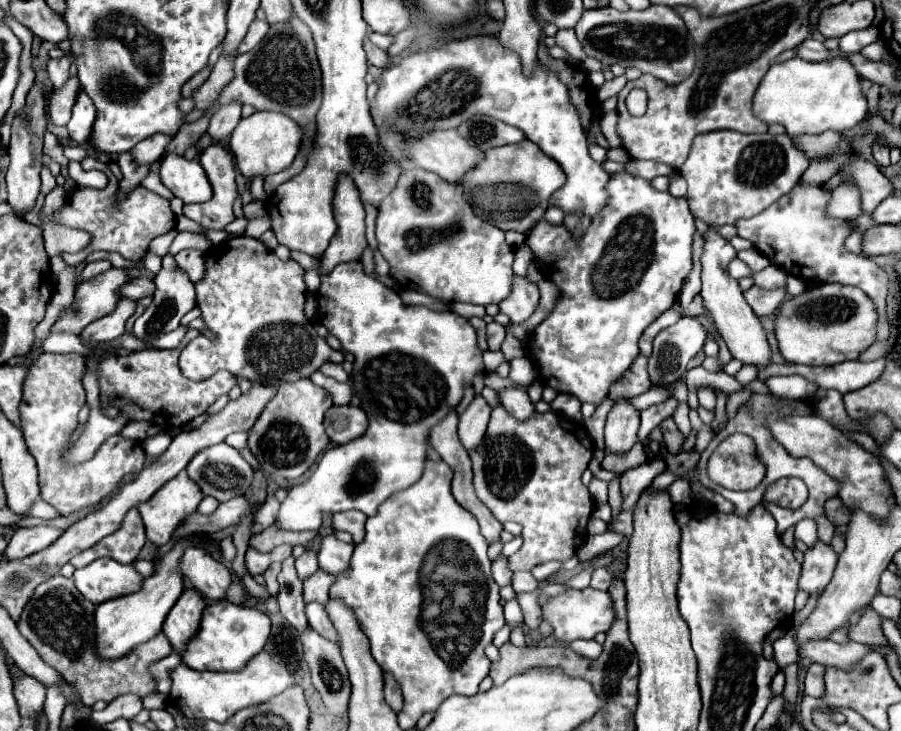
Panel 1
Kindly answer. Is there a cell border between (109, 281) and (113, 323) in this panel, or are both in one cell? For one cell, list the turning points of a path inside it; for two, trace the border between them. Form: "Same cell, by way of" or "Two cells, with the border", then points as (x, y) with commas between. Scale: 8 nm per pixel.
Two cells, with the border (79, 336), (88, 324), (111, 314), (116, 309), (119, 299)

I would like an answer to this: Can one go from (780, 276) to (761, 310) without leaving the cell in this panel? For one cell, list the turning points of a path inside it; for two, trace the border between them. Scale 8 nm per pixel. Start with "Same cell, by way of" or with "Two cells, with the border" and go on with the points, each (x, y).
Two cells, with the border (755, 283), (758, 286), (761, 286), (762, 288), (768, 290), (785, 288)

